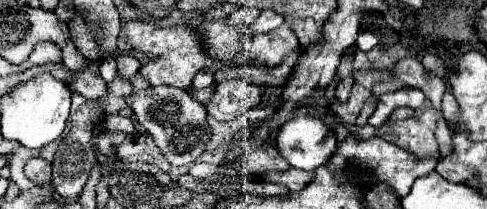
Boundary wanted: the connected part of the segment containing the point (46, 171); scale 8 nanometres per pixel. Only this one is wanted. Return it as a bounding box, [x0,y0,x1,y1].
[25,158,51,186]

